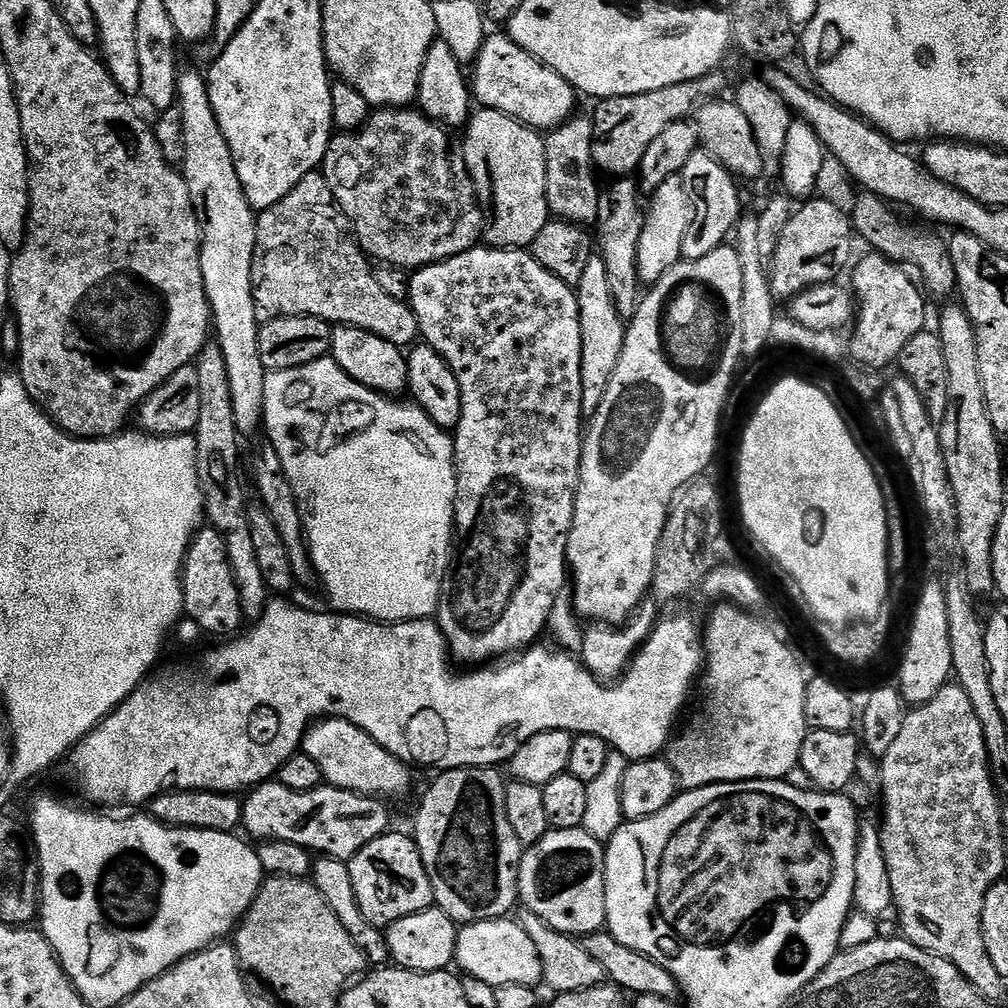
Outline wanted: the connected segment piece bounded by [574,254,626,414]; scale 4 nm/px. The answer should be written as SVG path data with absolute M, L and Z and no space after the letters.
M593 254L590 262L586 262L586 270L574 286L574 291L582 322L581 400L585 413L591 414L602 402L606 386L610 386L614 366L618 366L618 358L624 345L626 322L618 314L610 298L610 286L606 282L606 264L602 262L599 254Z

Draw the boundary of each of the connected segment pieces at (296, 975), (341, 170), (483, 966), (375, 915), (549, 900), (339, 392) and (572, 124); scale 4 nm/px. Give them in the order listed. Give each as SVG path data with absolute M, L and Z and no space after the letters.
M269 875L264 883L260 885L254 902L244 914L235 929L234 947L236 957L240 959L241 969L251 974L255 968L262 968L262 954L274 954L274 970L280 970L280 982L286 982L288 986L296 984L310 984L310 978L322 978L328 974L328 968L350 968L348 970L348 981L352 982L365 971L366 961L364 955L354 946L350 934L342 927L342 922L334 918L334 910L326 906L326 898L312 883L311 879L290 878L289 876Z
M408 106L376 110L355 132L333 135L322 165L336 207L350 225L361 252L373 261L380 260L376 262L381 265L405 270L448 260L477 247L482 240L481 205L463 159L452 153L449 133L437 121L412 110Z
M512 918L498 920L483 920L477 924L465 924L456 933L455 963L460 964L461 973L478 978L482 982L491 984L493 988L507 984L521 984L527 988L539 985L544 978L542 962L538 958L538 950L534 950L534 942L526 938L526 930L522 930L519 923Z
M389 830L358 850L347 865L358 906L366 922L375 928L387 929L388 925L398 922L398 918L406 918L410 914L418 914L423 908L433 907L430 878L422 866L420 851L411 835L403 836L400 832Z
M553 828L537 844L531 845L521 855L520 869L516 872L518 900L527 911L534 913L554 931L563 936L583 938L601 931L606 924L604 901L604 853L605 845L596 840L586 829L558 830Z
M331 358L315 360L294 370L270 372L266 378L262 428L265 433L268 431L267 443L282 462L282 470L290 482L290 490L294 490L300 516L304 519L304 539L315 575L324 583L328 600L333 604L331 607L337 613L351 614L373 622L403 622L435 617L446 573L450 568L450 549L454 544L456 450L453 437L445 429L438 427L415 402L399 404L400 402L399 399L371 392L366 386L354 382L354 378L347 376Z
M581 114L573 115L562 126L551 129L544 136L544 149L546 150L546 198L548 199L548 211L555 219L569 220L571 224L581 226L595 225L598 218L598 198L602 191L601 185L596 185L598 169L592 163L592 125L593 121L588 120Z

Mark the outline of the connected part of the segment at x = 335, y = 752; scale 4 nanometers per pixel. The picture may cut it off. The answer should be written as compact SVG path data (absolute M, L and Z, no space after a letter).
M327 719L313 723L304 736L302 750L318 762L321 777L333 788L357 792L360 796L389 798L402 795L412 784L409 765L378 746L370 734L345 720Z

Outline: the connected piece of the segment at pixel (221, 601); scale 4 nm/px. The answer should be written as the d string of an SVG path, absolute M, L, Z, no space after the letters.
M204 526L192 538L188 554L184 557L184 570L180 578L184 591L184 616L198 625L201 633L228 638L241 631L240 623L246 617L240 606L240 595L228 565L226 542L210 526Z

